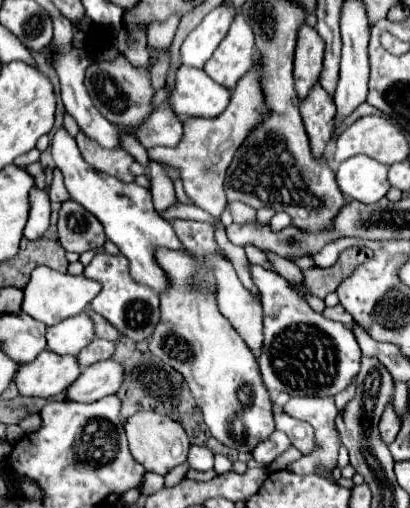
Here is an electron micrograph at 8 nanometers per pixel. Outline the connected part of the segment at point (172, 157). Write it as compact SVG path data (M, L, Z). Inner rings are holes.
M255 56L251 70L231 90L231 102L223 114L219 114L217 118L211 118L211 120L187 118L185 120L185 136L179 142L179 148L153 146L147 150L151 160L177 166L181 170L181 180L183 180L187 196L193 200L195 206L207 210L217 220L221 219L225 202L227 202L225 192L223 192L225 170L231 164L237 148L247 140L247 136L257 126L263 124L265 116L269 114L269 108L265 104L265 94L261 88L261 80L263 80L263 64L261 64L261 56Z

